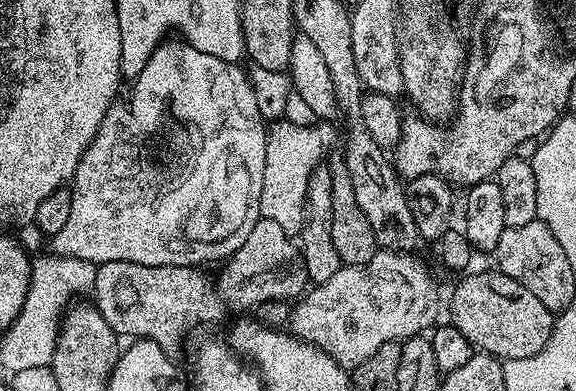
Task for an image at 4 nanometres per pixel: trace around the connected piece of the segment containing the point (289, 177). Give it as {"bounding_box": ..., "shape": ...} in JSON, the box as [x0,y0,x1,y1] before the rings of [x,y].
{"bounding_box":[260,118,322,237],"shape":[[[285,118],[272,121],[267,128],[260,217],[276,221],[291,237],[301,232],[308,178],[321,162],[322,135],[318,130],[317,126],[295,125]]]}

